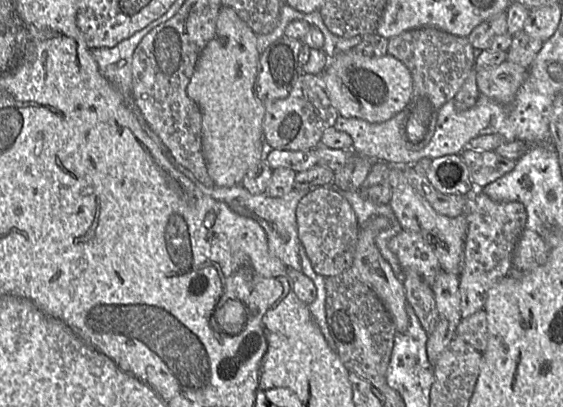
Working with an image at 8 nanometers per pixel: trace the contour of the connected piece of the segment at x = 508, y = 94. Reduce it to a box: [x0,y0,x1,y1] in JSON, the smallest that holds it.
[477,60,528,105]

